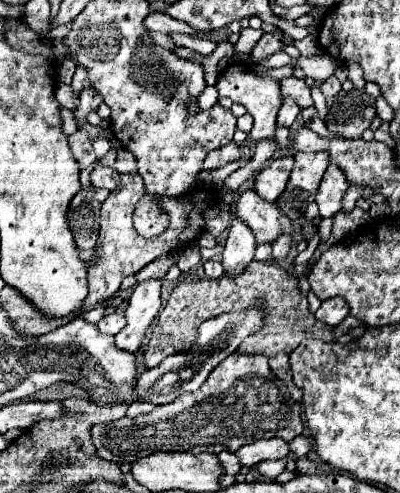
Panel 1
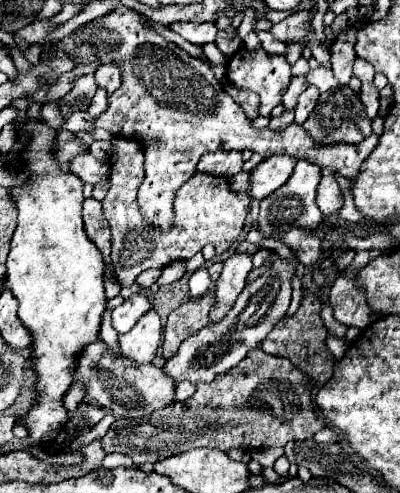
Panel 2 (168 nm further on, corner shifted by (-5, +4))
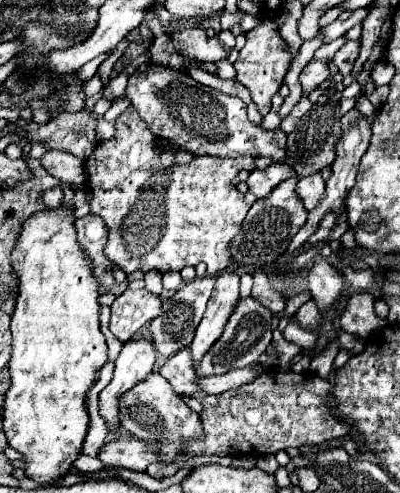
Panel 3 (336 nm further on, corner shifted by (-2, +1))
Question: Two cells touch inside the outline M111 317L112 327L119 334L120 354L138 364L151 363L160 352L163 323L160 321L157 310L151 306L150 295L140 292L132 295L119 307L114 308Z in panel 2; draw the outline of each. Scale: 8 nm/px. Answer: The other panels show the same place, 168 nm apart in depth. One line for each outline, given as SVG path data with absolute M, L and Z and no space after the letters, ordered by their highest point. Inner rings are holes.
M136 293L126 299L119 307L114 308L111 315L112 327L118 334L123 334L134 328L140 316L152 308L150 295Z
M150 308L140 316L134 328L119 334L119 351L138 364L151 363L160 352L163 326L155 308Z

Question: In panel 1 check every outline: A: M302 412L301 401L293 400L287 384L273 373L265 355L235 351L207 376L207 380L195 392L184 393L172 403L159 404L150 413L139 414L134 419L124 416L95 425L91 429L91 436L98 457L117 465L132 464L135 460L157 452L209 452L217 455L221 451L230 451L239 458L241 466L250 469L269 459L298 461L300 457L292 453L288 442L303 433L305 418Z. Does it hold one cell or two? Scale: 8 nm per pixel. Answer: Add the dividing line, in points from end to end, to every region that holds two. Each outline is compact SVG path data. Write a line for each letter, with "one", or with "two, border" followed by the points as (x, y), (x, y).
A: two, border (288, 441), (278, 436), (258, 438), (248, 444), (243, 444), (235, 453)

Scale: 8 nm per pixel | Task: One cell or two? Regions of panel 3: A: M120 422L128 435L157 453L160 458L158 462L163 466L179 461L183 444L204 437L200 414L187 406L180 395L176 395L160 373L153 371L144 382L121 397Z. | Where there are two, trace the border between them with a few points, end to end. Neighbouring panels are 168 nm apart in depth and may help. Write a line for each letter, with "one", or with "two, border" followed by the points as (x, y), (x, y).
A: one

